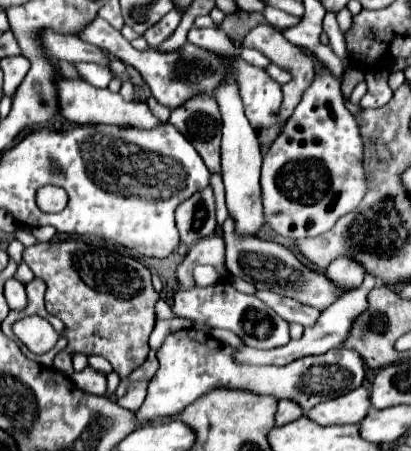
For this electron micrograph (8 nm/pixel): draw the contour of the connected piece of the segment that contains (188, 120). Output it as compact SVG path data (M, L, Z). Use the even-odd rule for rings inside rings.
M197 95L171 111L169 123L185 135L213 173L221 173L221 113L209 95Z

